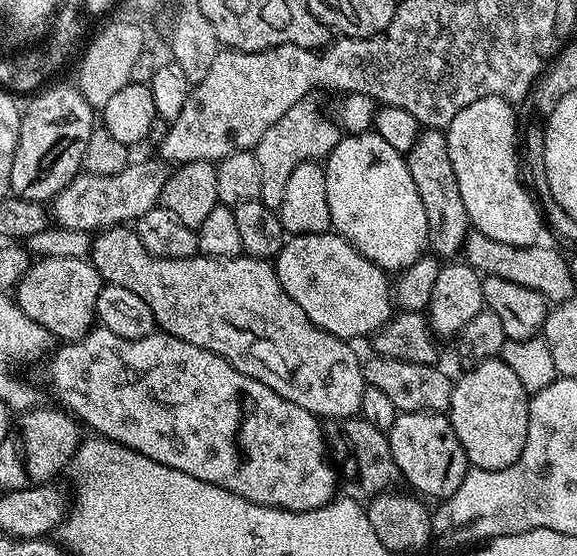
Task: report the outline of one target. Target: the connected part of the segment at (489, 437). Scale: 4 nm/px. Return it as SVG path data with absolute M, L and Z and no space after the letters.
M499 358L474 363L470 372L456 377L447 415L467 454L470 465L484 472L503 470L523 454L529 425L530 393L519 382L515 370Z

